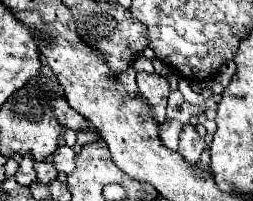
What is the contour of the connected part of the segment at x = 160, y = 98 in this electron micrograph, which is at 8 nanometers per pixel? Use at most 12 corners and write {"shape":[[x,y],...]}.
{"shape":[[137,73],[137,91],[165,121],[169,83],[157,73]]}

